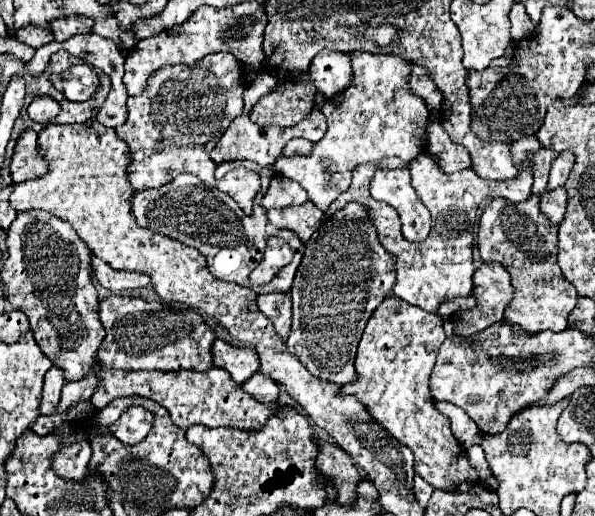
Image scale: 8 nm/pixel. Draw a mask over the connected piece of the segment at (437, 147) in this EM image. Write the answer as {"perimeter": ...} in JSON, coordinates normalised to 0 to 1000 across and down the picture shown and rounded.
{"perimeter":[[[734,219],[721,227],[718,250],[714,250],[714,273],[718,273],[718,300],[731,308],[741,331],[748,335],[765,335],[775,328],[792,324],[792,308],[782,285],[765,281],[755,262],[748,258]]]}

